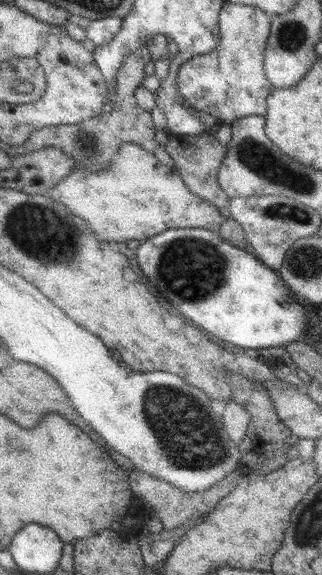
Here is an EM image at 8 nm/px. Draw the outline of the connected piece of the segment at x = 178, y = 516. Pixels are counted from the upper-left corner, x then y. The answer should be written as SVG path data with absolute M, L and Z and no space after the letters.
M240 466L240 468L234 469L232 473L225 476L217 483L214 483L211 487L203 491L195 492L181 491L179 488L168 484L166 481L151 477L139 470L131 471L131 475L128 475L128 484L130 485L132 493L153 510L153 513L160 519L162 529L169 531L173 529L173 527L180 527L183 523L195 520L202 517L208 511L211 511L224 495L232 491L233 486L237 483L242 472L245 471L246 469Z

